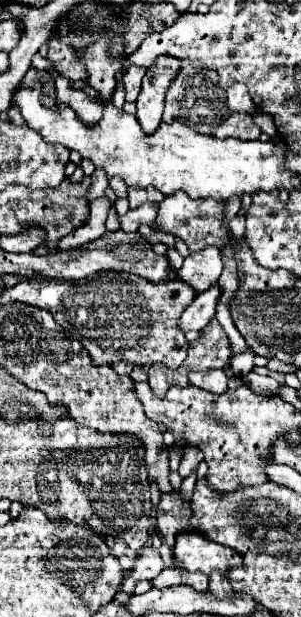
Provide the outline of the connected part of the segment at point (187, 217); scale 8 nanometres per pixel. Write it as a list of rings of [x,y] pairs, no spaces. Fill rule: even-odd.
[[[182,190],[166,196],[158,208],[158,230],[182,238],[190,250],[202,250],[210,244],[222,248],[226,242],[226,230],[222,228],[224,204],[216,200],[192,200]]]

